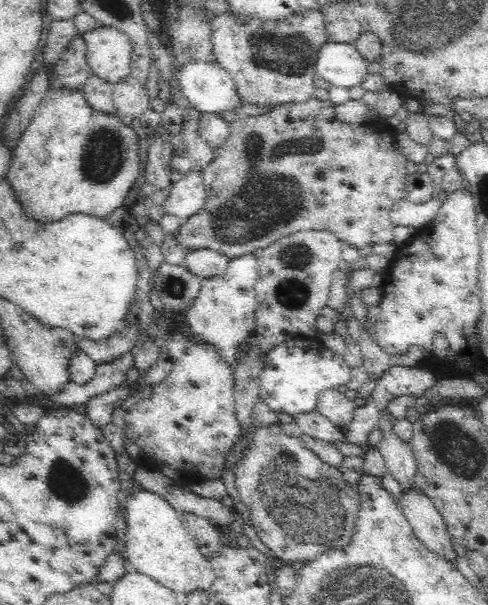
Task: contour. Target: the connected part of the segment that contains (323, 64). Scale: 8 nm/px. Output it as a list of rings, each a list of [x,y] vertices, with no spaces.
[[[325,43],[313,56],[315,75],[332,86],[352,88],[367,75],[367,66],[352,44]]]

